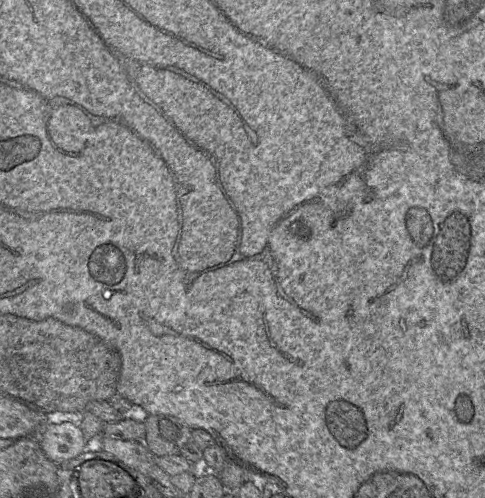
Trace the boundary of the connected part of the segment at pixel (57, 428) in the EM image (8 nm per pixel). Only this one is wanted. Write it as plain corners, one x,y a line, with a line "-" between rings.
70,422
45,425
39,443
45,455
57,465
78,456
86,447
81,428

